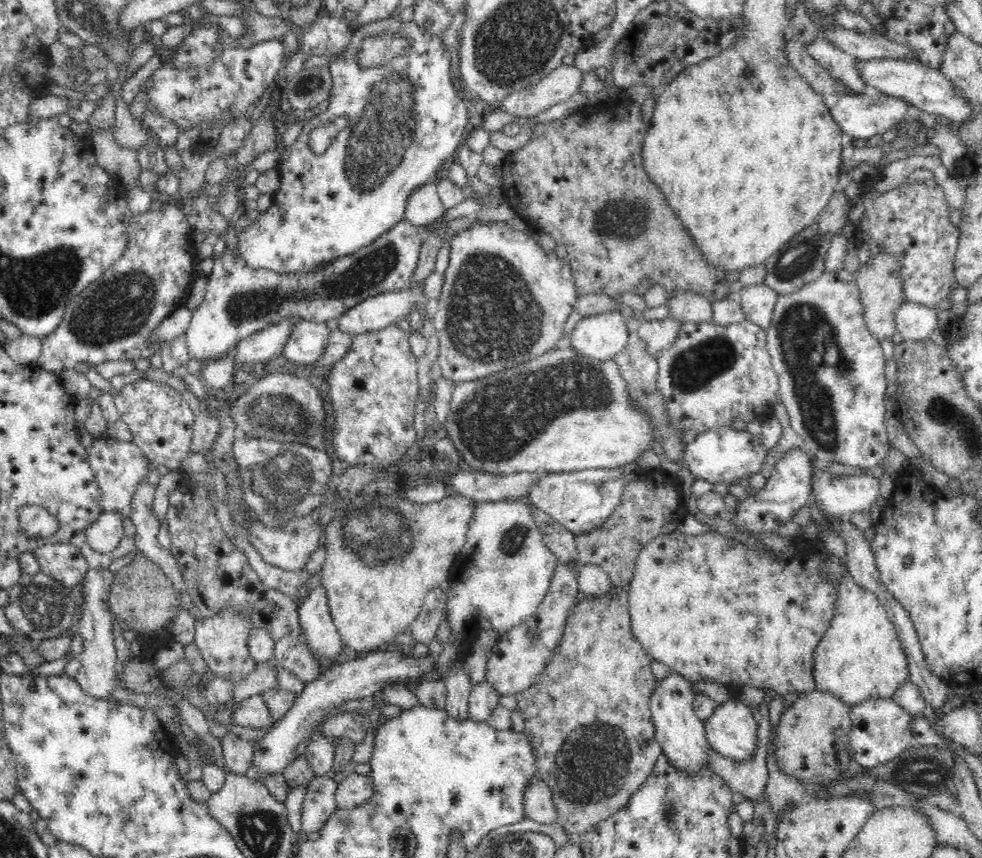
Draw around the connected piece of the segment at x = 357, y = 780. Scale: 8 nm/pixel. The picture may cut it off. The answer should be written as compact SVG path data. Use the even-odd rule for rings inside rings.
M355 773L346 776L336 787L336 804L341 810L349 810L364 804L374 794L369 775Z

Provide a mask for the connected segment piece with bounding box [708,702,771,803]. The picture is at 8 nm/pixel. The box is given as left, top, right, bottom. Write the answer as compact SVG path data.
M762 702L758 709L756 752L754 752L755 755L752 759L737 761L722 756L711 748L708 752L710 769L724 779L732 792L746 796L747 800L751 800L752 803L764 798L766 780L768 780L767 745L771 737L768 705L766 705L766 702Z

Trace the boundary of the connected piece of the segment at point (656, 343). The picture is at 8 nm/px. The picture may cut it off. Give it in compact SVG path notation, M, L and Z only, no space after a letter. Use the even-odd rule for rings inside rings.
M669 316L663 320L641 319L637 332L650 353L650 357L657 360L660 351L666 350L679 335L682 322Z

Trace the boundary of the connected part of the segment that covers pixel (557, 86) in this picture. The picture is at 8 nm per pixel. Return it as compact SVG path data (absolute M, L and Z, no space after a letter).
M574 65L560 66L539 84L510 93L502 100L499 108L515 114L523 122L528 117L546 112L555 104L568 100L580 89L584 75Z

